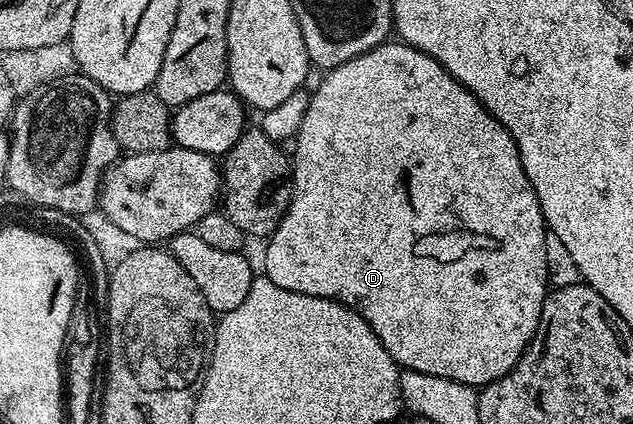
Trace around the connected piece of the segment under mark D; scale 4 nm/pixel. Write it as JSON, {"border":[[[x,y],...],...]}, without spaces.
{"border":[[[388,40],[327,71],[321,88],[311,94],[311,103],[293,145],[291,202],[281,224],[266,239],[262,270],[265,277],[277,284],[277,288],[301,292],[305,296],[334,298],[341,305],[357,311],[402,369],[457,380],[476,388],[508,374],[537,332],[543,301],[549,293],[545,260],[545,236],[549,231],[509,131],[437,59],[402,40]]]}

